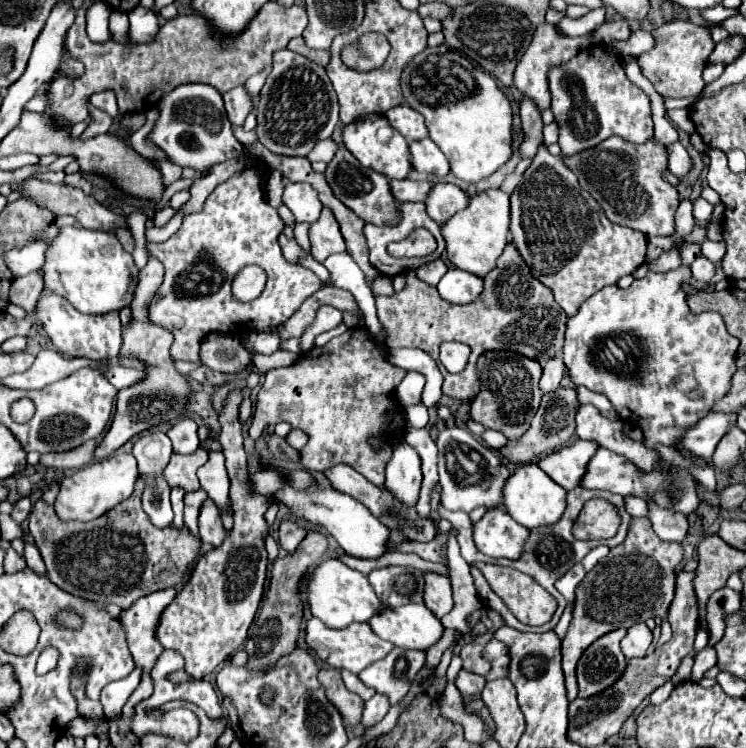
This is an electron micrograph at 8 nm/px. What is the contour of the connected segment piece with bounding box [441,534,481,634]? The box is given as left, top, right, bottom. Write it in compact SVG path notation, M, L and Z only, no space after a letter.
M453 534L447 542L447 558L449 558L449 570L451 570L451 586L453 586L453 598L455 598L455 608L441 618L441 624L445 628L455 628L461 634L469 634L469 614L481 608L481 598L473 586L473 576L469 572L469 564L461 560L459 554L459 544L457 544L457 534Z

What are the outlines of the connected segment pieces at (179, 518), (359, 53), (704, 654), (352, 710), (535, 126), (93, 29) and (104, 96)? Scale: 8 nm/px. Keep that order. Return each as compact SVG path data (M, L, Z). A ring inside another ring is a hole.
M181 488L171 490L171 506L173 506L173 512L175 512L173 524L177 528L183 528L183 496L185 496L185 492Z
M369 32L361 38L359 46L349 46L343 50L341 60L345 66L354 64L351 67L360 72L366 72L380 67L386 60L391 46L383 34Z
M713 646L703 648L701 652L695 654L695 664L693 664L693 672L691 672L691 680L699 682L703 678L703 674L713 668L717 664L717 652Z
M323 668L319 672L319 682L325 686L327 698L337 706L345 724L347 726L359 724L365 704L357 694L353 694L345 688L345 684L341 680L341 672L337 672L335 668Z
M527 96L521 98L521 124L523 124L523 144L519 148L523 158L533 158L537 154L537 148L543 144L543 120L541 120L541 110L533 100Z
M97 2L93 6L89 6L87 10L87 36L91 42L109 42L113 40L111 32L109 32L109 16L111 10L103 4Z
M106 90L97 94L94 94L90 98L90 103L106 112L112 118L119 115L119 109L117 105L117 98L113 91Z

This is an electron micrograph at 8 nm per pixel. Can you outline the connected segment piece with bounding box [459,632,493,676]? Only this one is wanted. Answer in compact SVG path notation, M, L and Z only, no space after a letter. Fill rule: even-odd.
M487 632L487 634L483 634L483 636L475 636L469 644L463 646L463 650L461 650L461 654L459 654L459 656L463 658L463 670L475 672L475 674L483 674L483 676L489 674L491 664L489 664L489 660L485 660L485 658L481 656L481 652L483 652L485 644L487 644L491 638L493 638L493 632Z

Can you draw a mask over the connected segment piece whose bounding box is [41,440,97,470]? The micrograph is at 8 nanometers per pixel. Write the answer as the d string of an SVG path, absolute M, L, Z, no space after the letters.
M87 440L81 444L81 448L73 448L69 452L53 452L53 454L43 454L41 464L45 468L83 468L89 462L93 462L93 450L97 446L97 440Z

